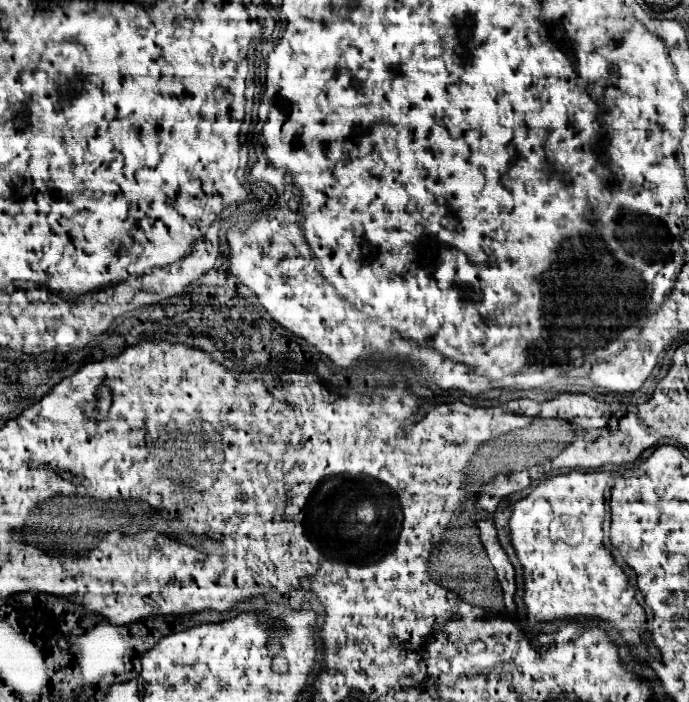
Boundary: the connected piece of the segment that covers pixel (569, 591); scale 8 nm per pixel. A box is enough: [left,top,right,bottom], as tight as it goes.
[510,472,644,644]

